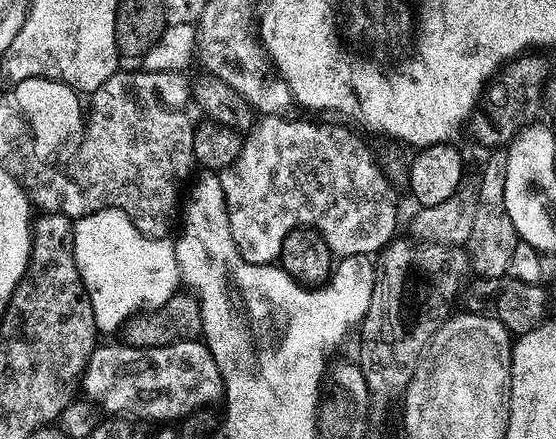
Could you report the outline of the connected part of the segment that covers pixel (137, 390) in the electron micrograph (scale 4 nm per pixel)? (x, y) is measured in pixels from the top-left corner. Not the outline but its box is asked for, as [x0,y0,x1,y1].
[83,339,225,422]

